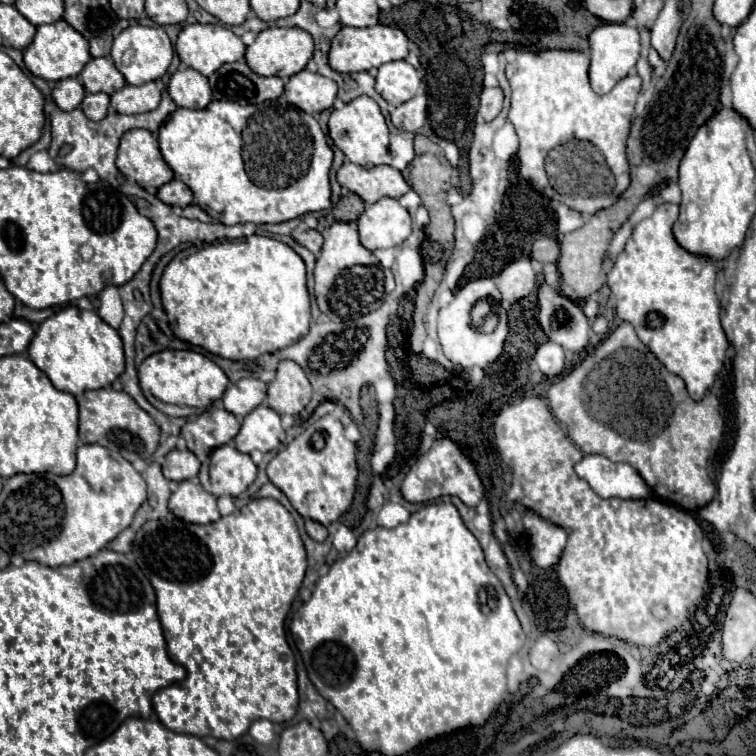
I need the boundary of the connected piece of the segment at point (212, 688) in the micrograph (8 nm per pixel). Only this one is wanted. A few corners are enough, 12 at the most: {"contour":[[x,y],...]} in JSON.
{"contour":[[290,512],[148,520],[132,556],[182,682],[180,734],[234,740],[298,706]]}

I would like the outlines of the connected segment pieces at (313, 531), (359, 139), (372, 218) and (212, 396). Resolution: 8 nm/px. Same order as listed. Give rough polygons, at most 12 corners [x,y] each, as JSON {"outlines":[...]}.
{"outlines":[[[306,520],[306,532],[316,542],[324,542],[328,530],[320,522]],[[370,96],[334,110],[328,136],[352,164],[390,164],[388,126]],[[394,198],[366,206],[358,218],[368,250],[408,238],[410,214]],[[162,350],[138,368],[152,406],[202,410],[230,384],[194,350]]]}

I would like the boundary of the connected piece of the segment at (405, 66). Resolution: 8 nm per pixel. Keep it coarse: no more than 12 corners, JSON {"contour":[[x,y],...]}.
{"contour":[[413,42],[405,59],[382,64],[376,92],[392,106],[416,94],[428,97]]}

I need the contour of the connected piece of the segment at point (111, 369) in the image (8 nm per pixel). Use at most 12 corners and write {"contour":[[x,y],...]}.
{"contour":[[94,310],[46,318],[28,358],[64,392],[124,372],[120,334]]}

